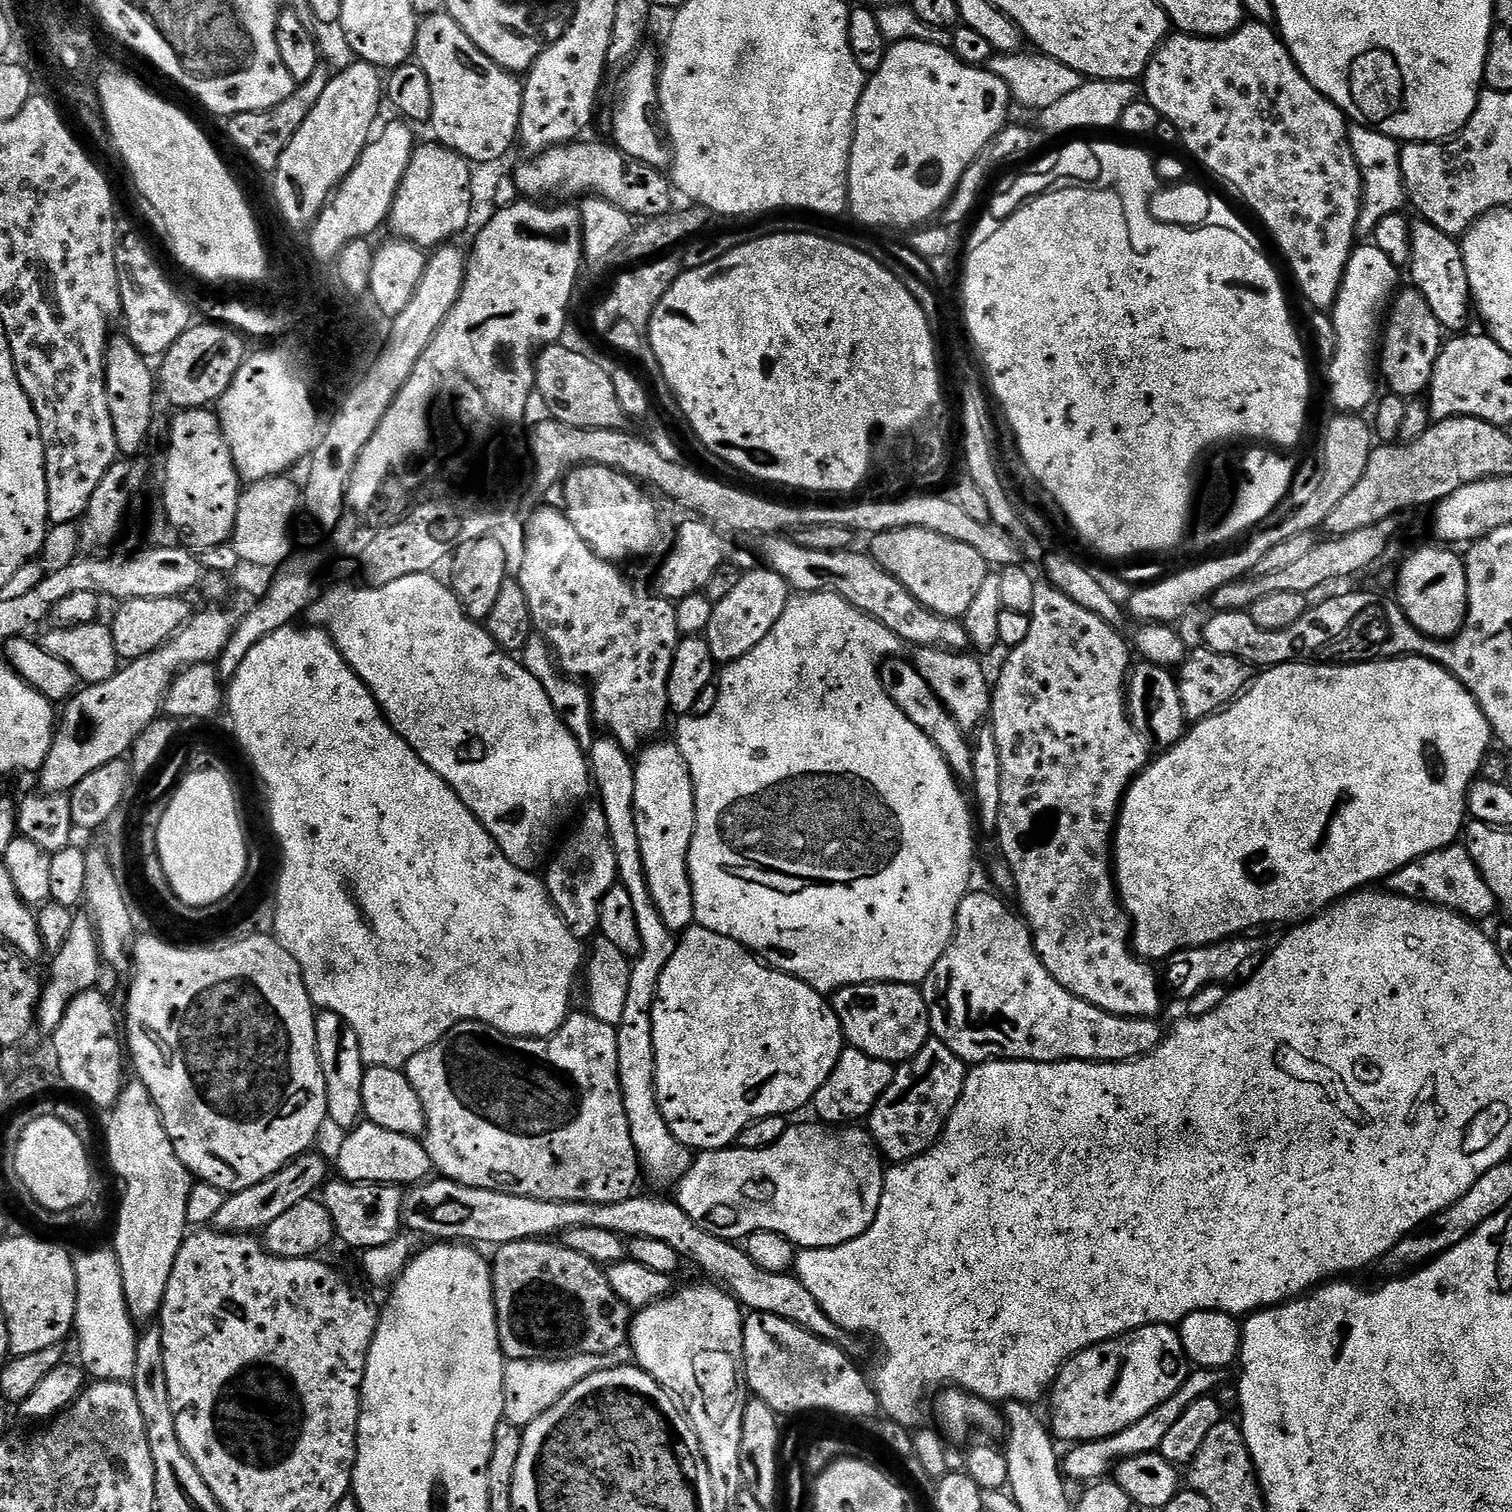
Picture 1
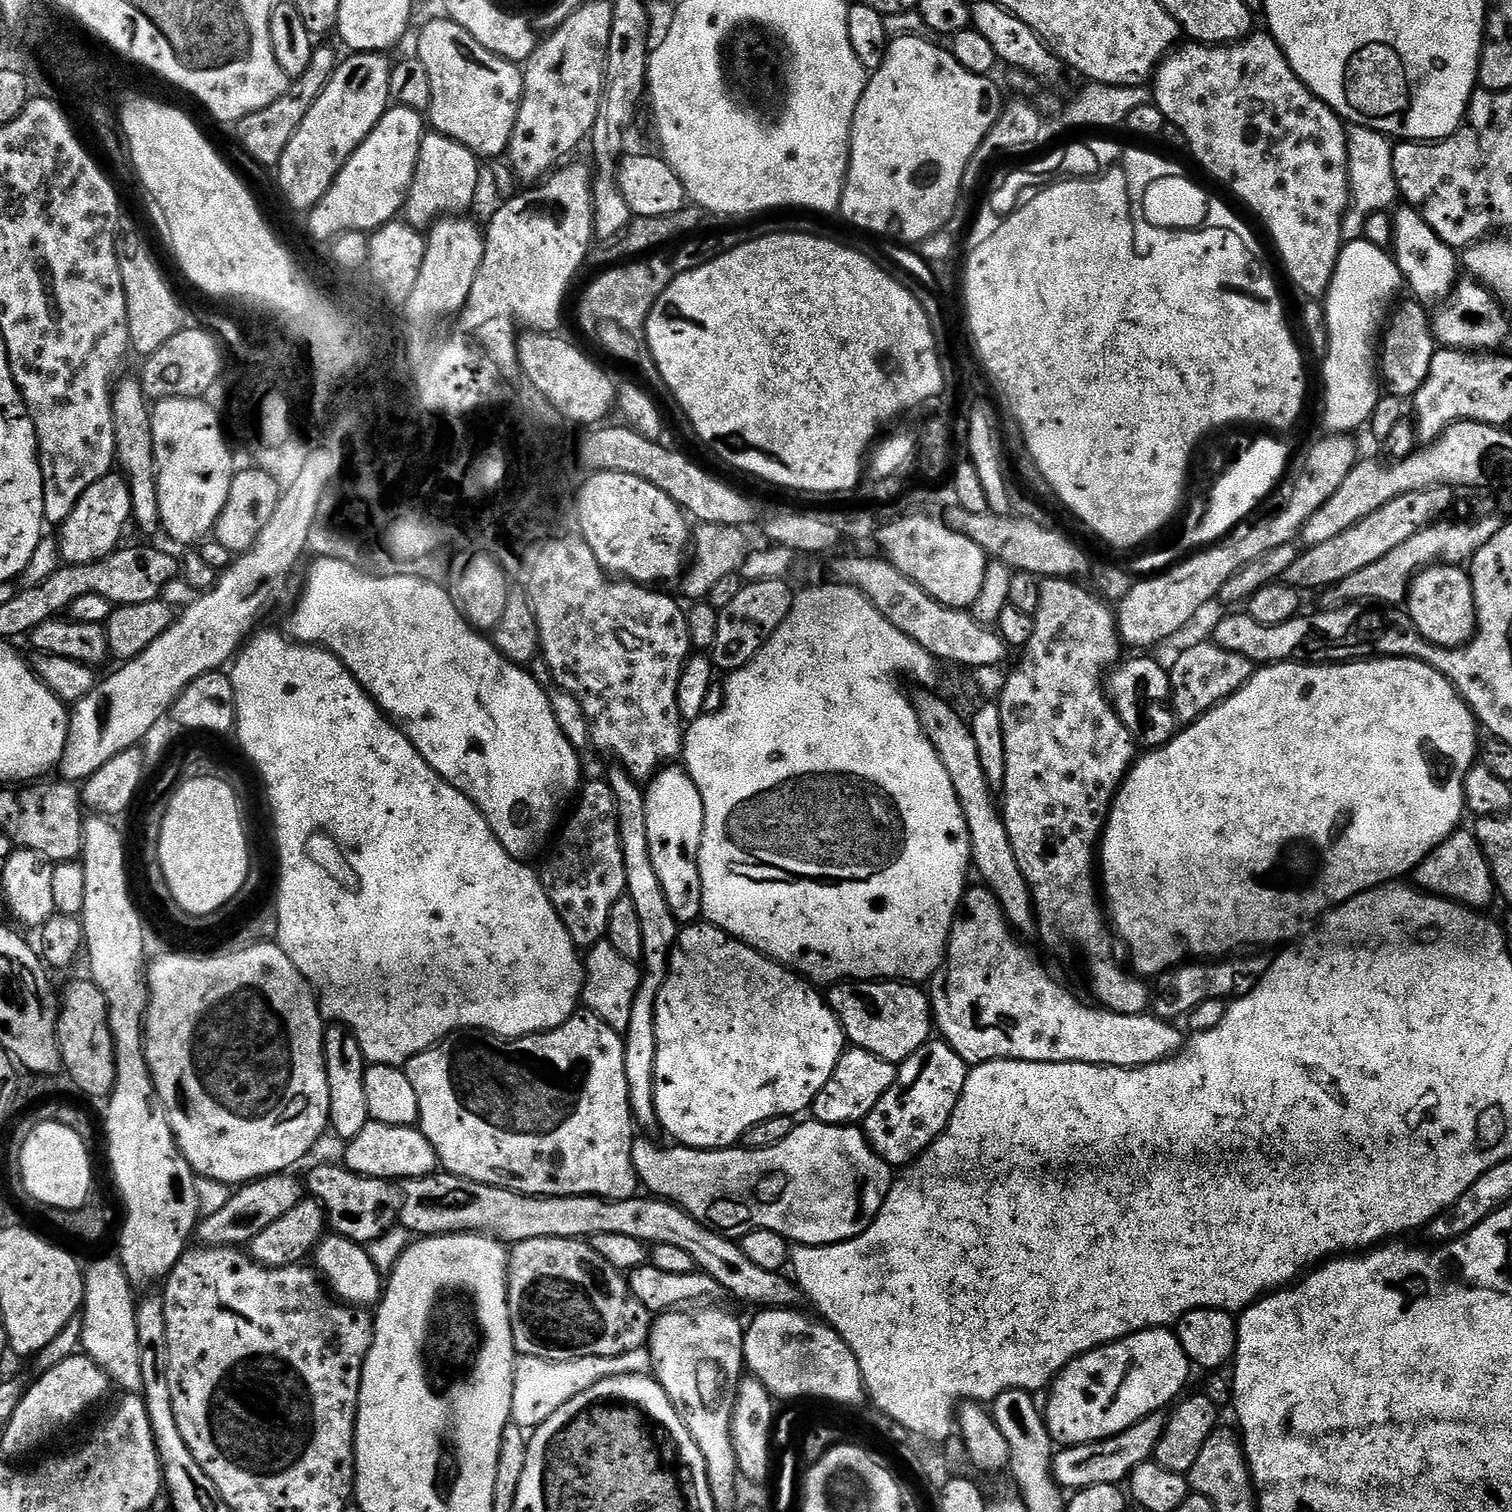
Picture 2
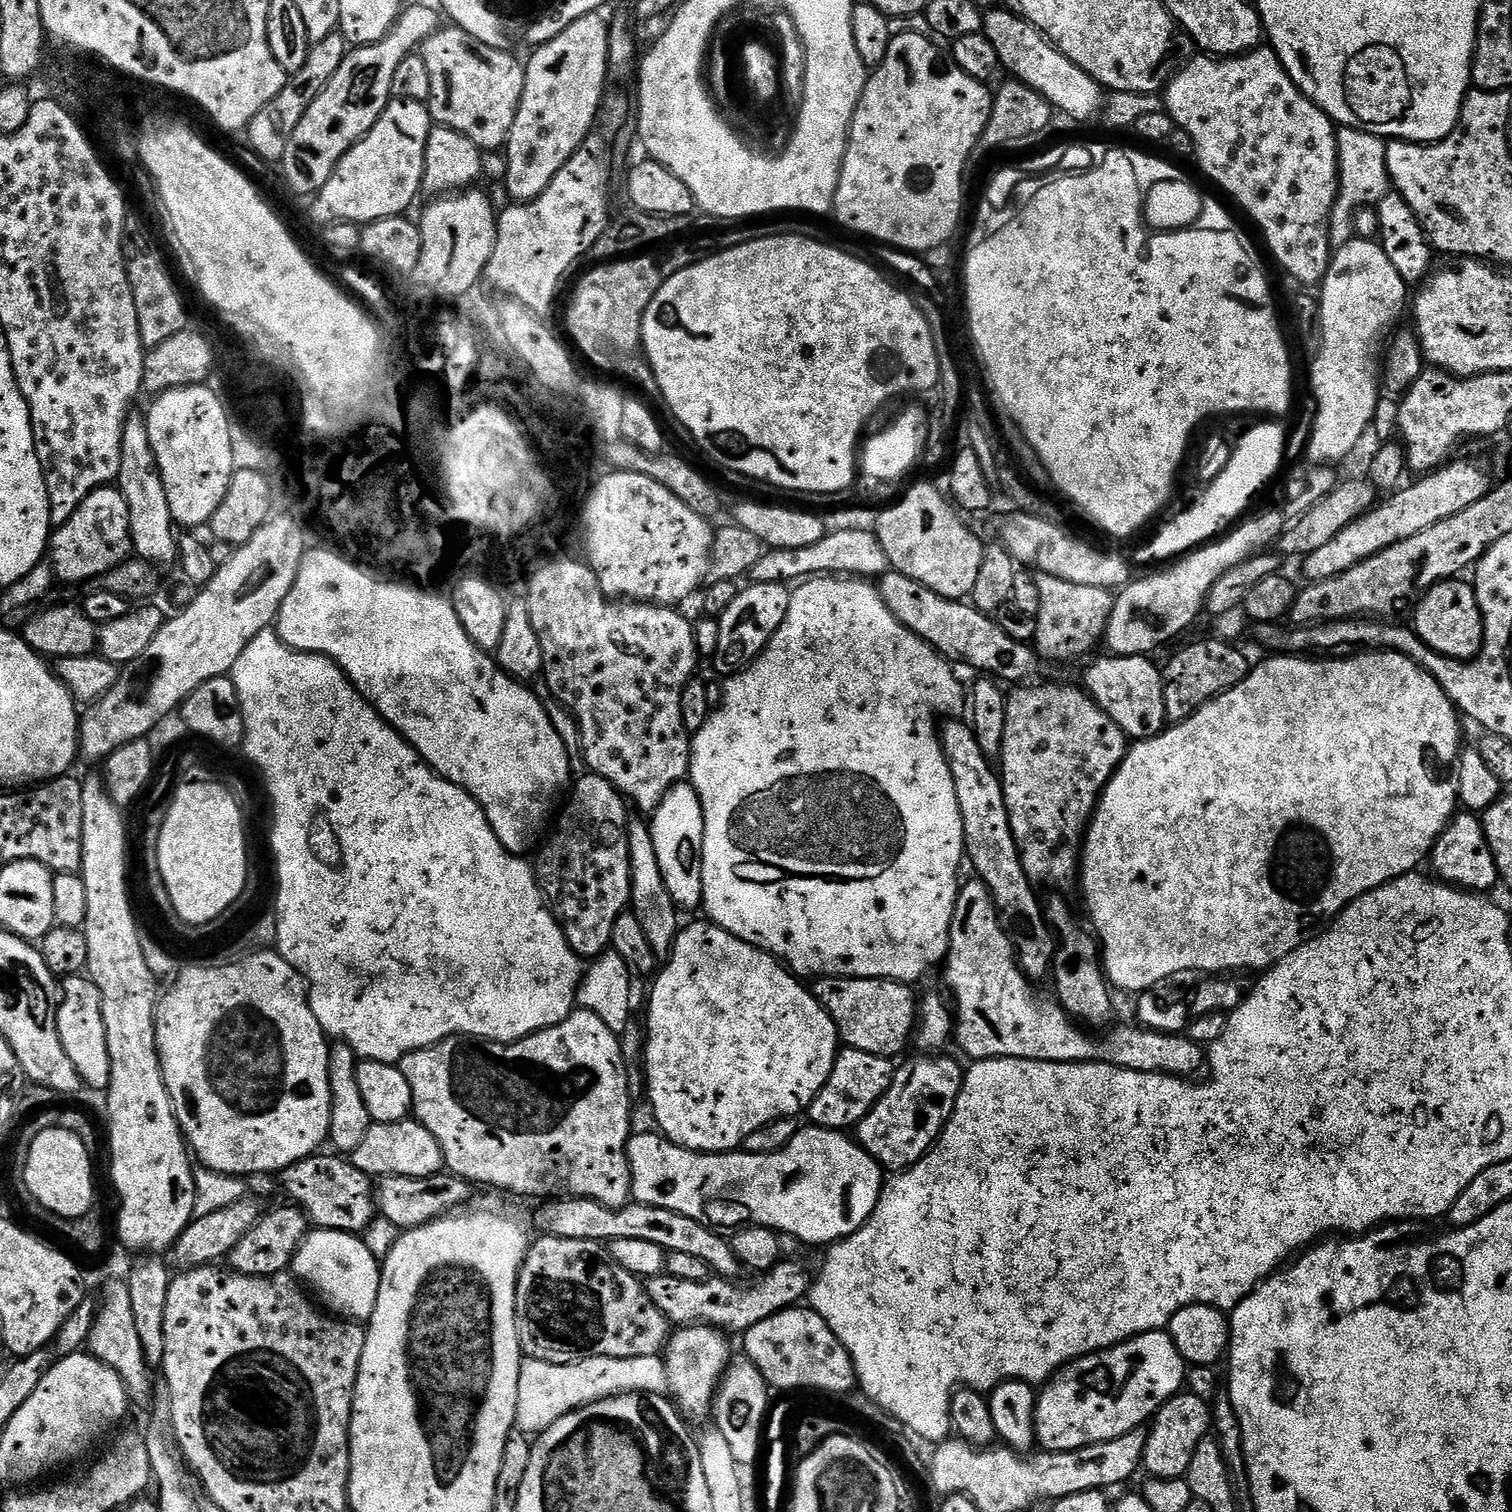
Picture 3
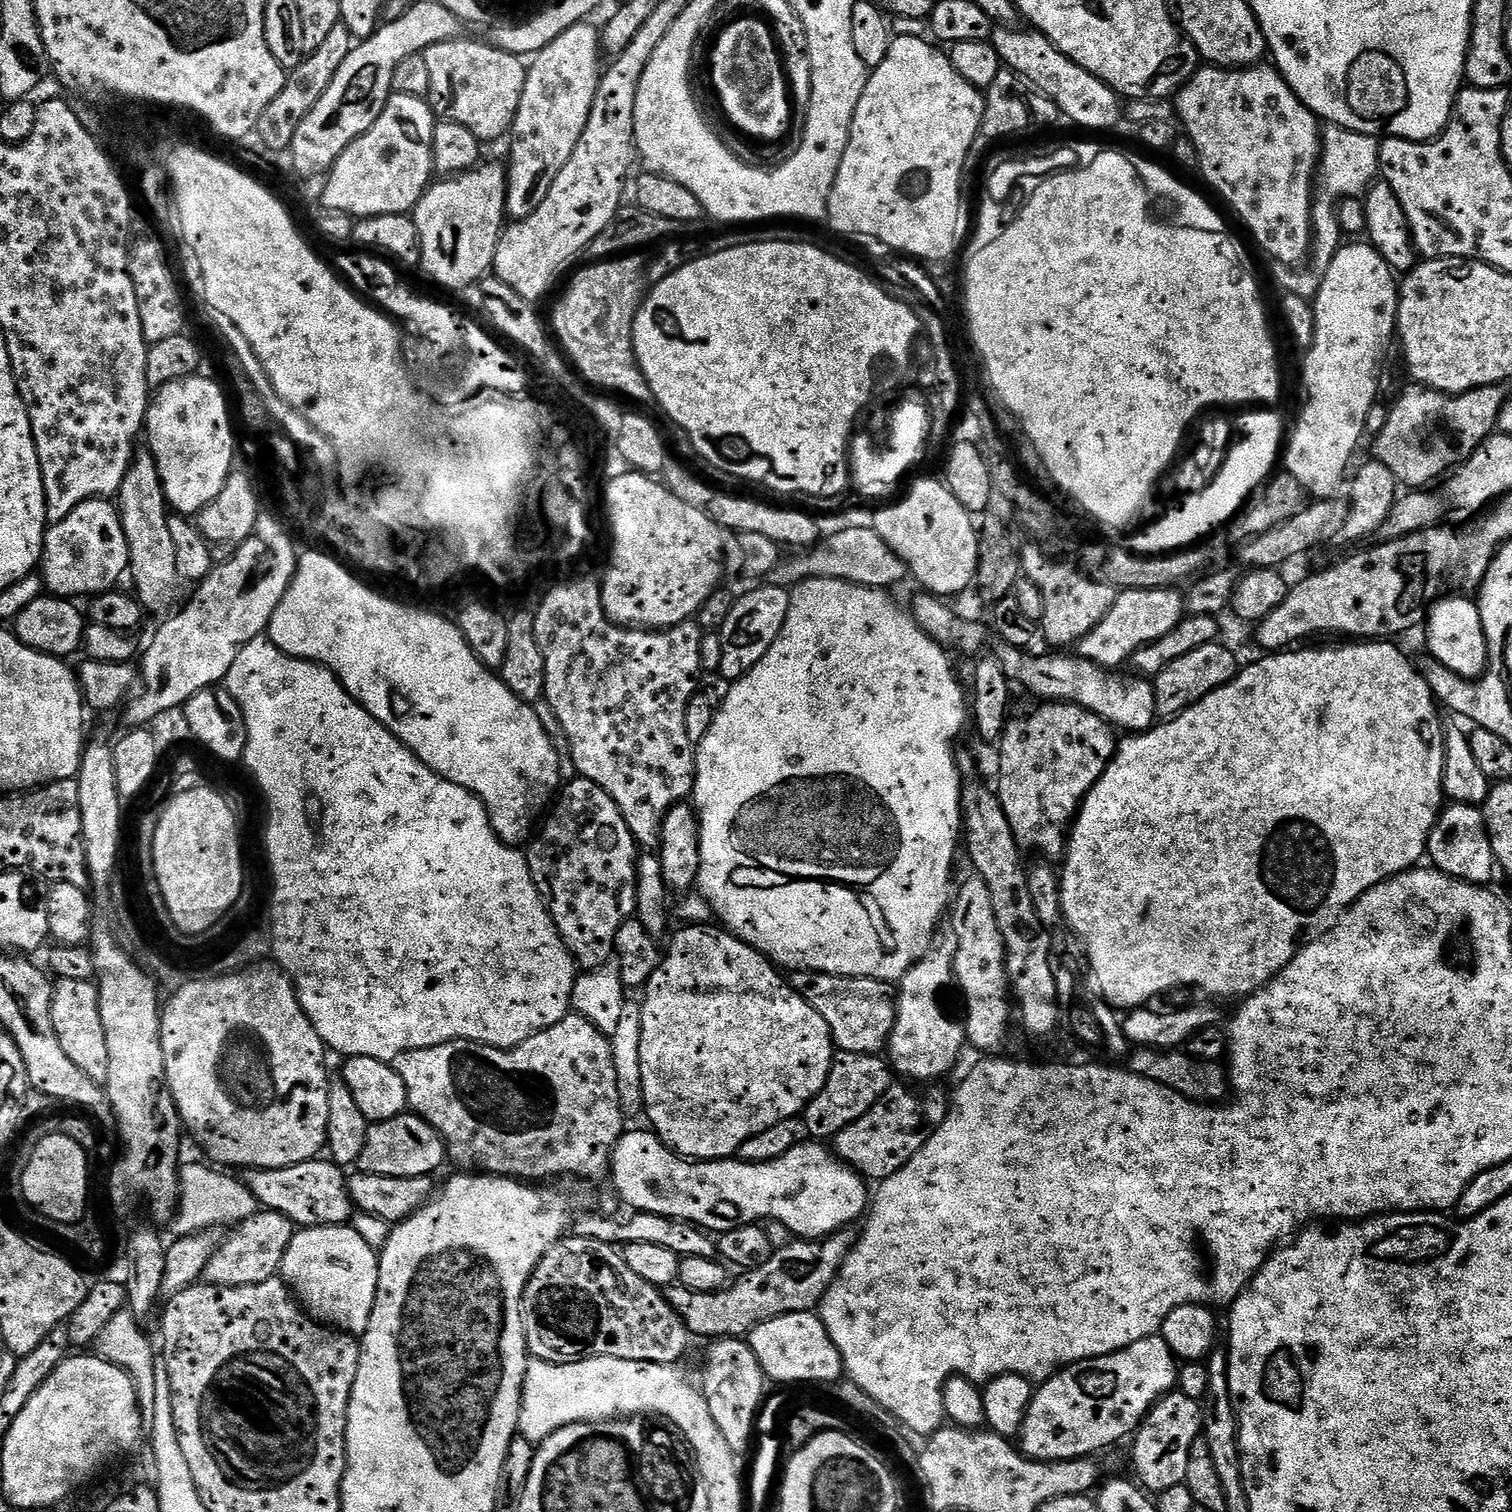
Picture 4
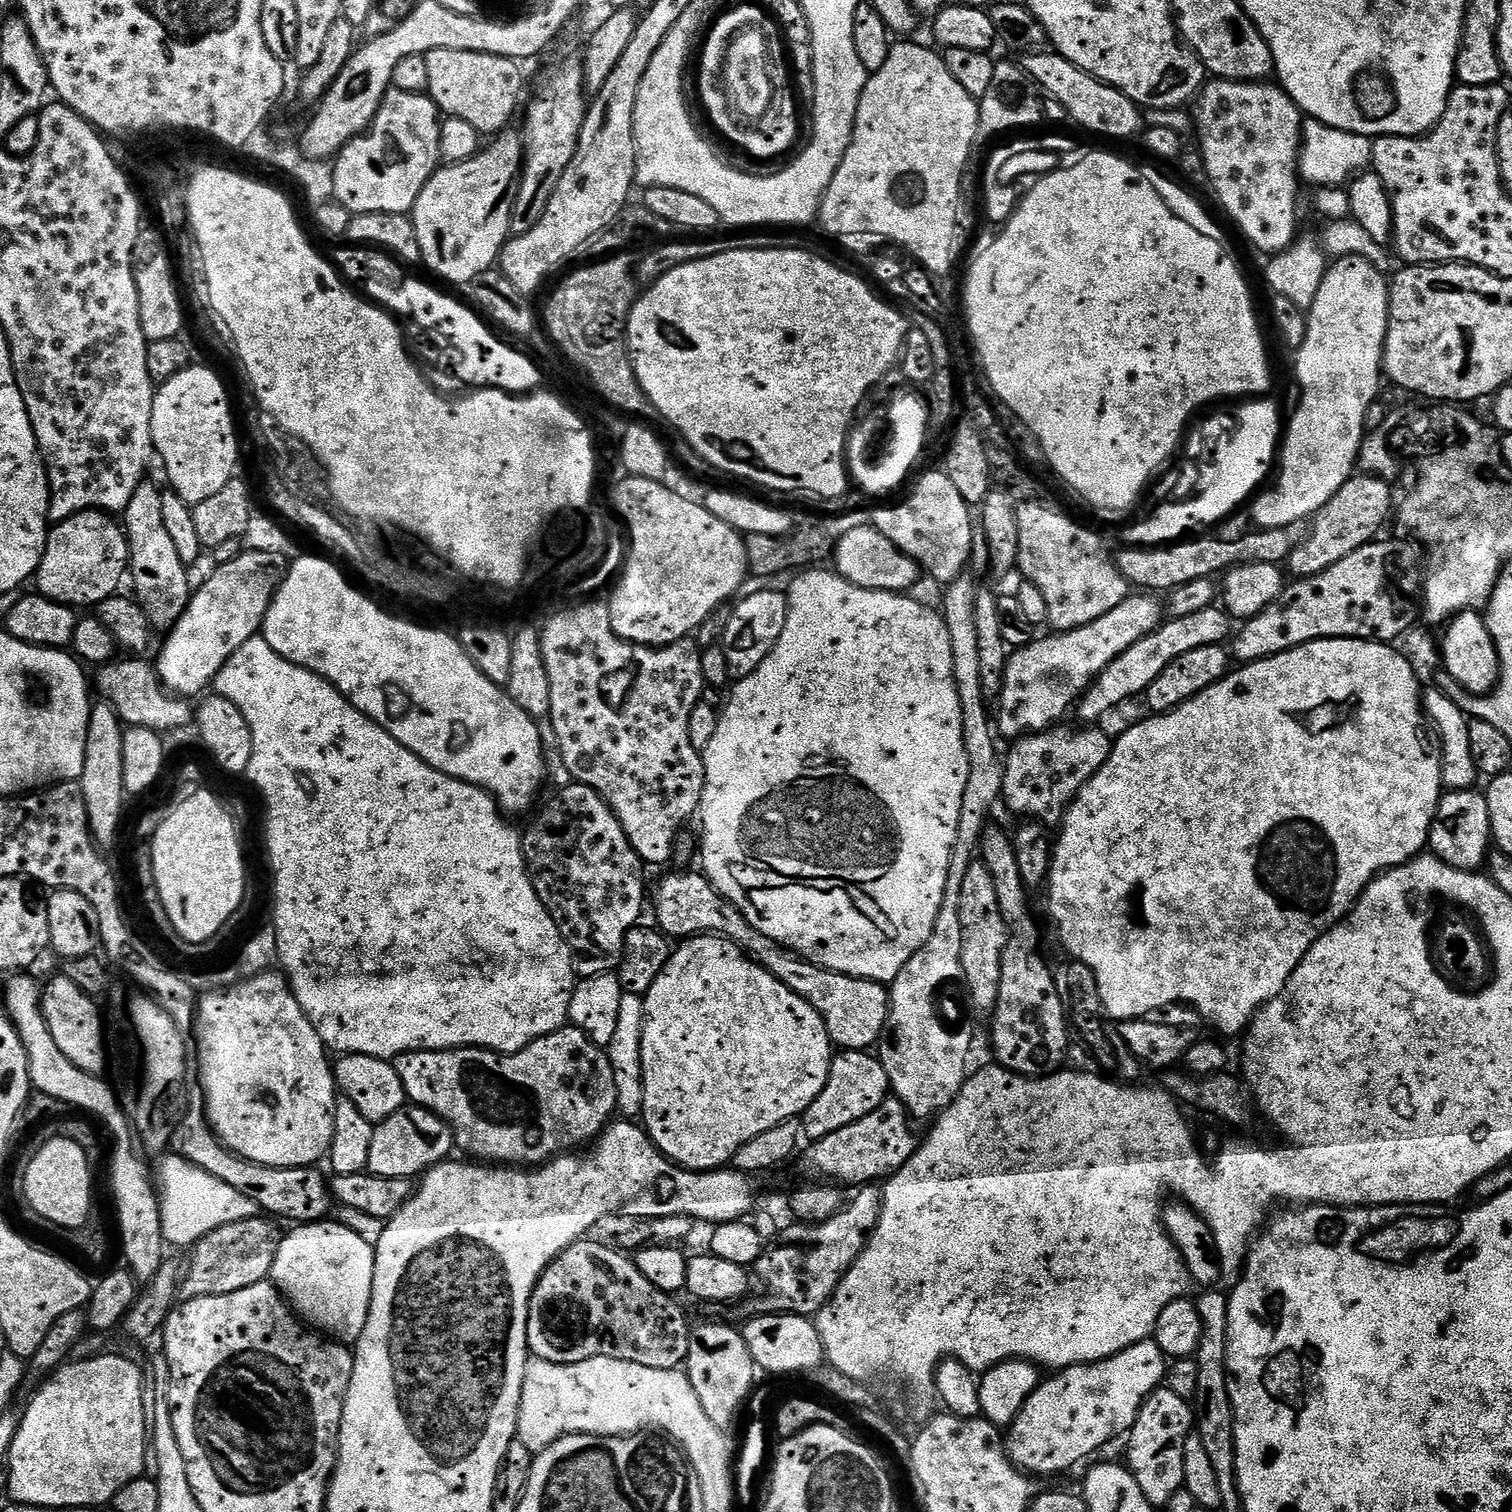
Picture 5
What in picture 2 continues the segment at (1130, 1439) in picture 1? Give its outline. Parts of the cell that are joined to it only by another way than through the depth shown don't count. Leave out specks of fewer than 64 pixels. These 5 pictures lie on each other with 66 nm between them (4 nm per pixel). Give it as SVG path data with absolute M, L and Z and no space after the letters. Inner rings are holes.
M1163 1411L1142 1418L1122 1434L1099 1440L1093 1444L1079 1444L1073 1448L1061 1447L1052 1458L1052 1478L1064 1490L1079 1490L1107 1484L1123 1485L1138 1466L1149 1463L1156 1453L1158 1438L1168 1421Z

